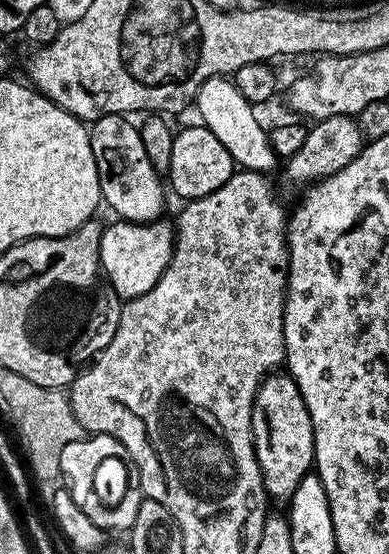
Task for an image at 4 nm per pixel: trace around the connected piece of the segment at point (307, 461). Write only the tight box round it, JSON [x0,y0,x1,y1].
[252,371,314,499]

